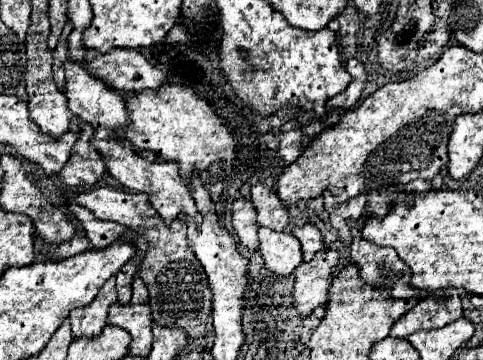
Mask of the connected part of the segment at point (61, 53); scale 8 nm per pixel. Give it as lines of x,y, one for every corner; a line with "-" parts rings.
66,24
62,34
60,34
60,40
58,40
58,46
56,46
56,52
52,54
54,56
54,82
58,86
58,90
64,92
64,84
66,84
66,78
64,78
64,64
68,60
68,34
72,32
72,24

